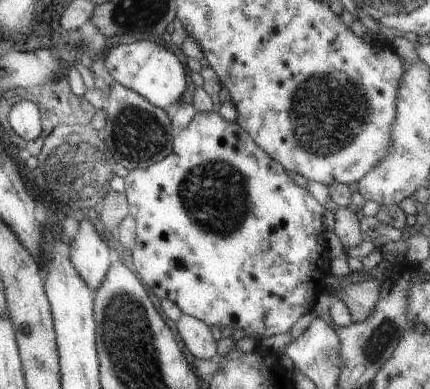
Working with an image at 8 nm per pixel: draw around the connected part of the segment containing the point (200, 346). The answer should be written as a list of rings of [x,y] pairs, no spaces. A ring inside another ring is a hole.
[[[182,315],[176,322],[176,330],[182,342],[184,342],[186,348],[190,350],[195,358],[204,358],[206,360],[217,359],[216,353],[216,341],[212,337],[210,327],[201,320],[191,317],[190,315]]]

